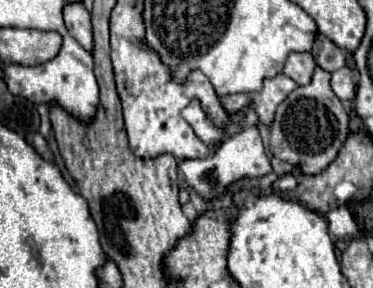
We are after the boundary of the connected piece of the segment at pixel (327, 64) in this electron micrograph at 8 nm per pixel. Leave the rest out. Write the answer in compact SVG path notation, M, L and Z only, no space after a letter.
M320 33L314 41L312 55L316 64L328 73L342 69L346 64L345 52Z

